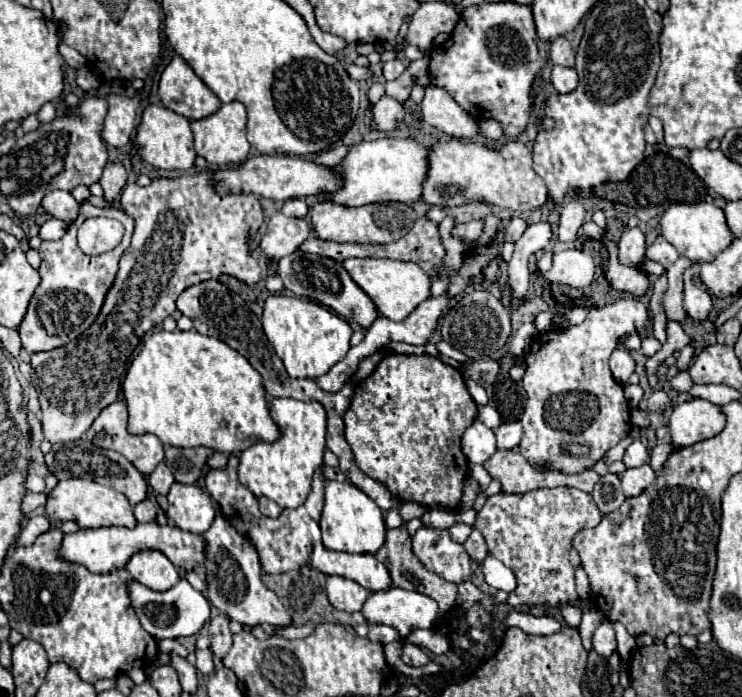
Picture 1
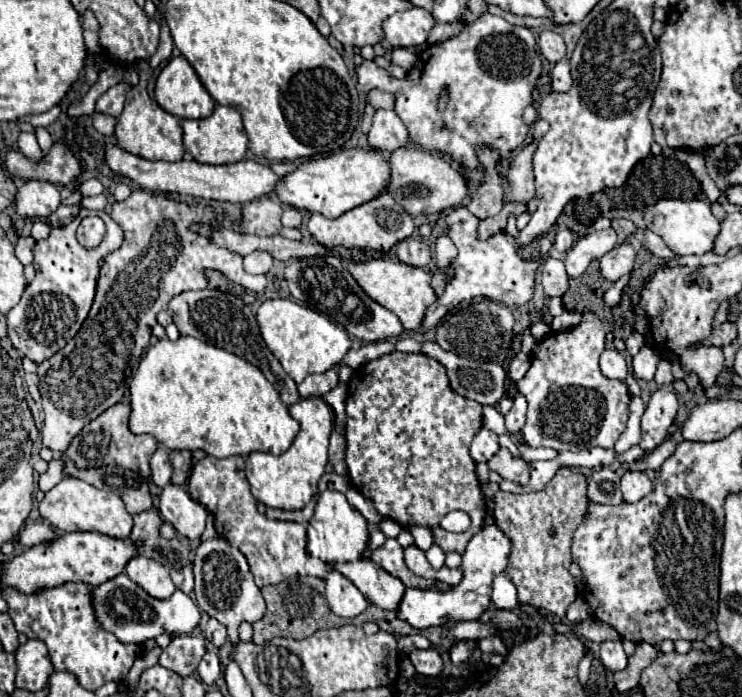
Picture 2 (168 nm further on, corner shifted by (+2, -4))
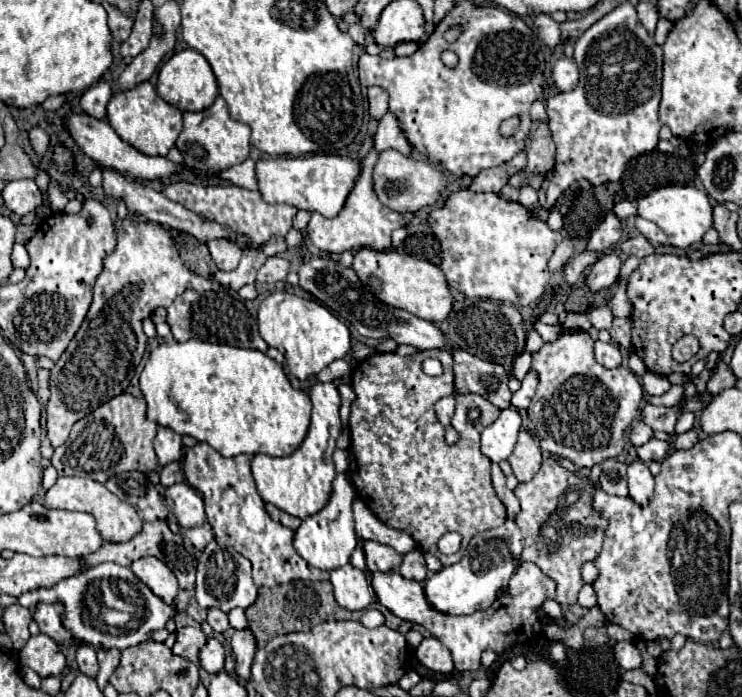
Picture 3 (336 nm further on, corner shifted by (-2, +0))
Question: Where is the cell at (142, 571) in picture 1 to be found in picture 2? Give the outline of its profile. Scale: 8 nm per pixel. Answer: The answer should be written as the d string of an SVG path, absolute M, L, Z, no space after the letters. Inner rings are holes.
M142 555L132 557L124 571L136 585L140 585L146 593L150 593L156 599L170 599L172 593L176 591L168 575L168 569L162 563L156 563L148 557Z

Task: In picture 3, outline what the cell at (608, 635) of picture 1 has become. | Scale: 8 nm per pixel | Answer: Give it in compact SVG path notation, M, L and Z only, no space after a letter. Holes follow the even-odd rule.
M622 641L616 643L614 645L614 657L616 657L616 661L620 663L622 669L636 669L642 663L640 653L634 647L634 643L622 643Z

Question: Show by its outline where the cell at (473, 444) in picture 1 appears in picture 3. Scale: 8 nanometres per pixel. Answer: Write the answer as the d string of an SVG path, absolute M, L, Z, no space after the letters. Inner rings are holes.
M502 411L500 417L484 429L482 433L482 443L480 443L480 451L492 461L492 463L500 463L504 459L510 457L518 431L520 431L520 415L512 413L512 411Z

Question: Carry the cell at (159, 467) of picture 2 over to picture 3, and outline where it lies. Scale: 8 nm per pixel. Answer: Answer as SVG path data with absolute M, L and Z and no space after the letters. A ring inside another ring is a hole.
M158 427L158 435L154 439L154 451L160 467L166 467L172 461L182 457L182 437L168 427Z

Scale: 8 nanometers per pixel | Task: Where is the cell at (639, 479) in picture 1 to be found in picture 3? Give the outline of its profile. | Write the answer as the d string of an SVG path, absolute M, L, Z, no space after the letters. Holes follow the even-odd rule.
M634 461L628 465L628 489L630 499L638 505L646 503L654 493L654 475L650 473L648 465L642 461Z

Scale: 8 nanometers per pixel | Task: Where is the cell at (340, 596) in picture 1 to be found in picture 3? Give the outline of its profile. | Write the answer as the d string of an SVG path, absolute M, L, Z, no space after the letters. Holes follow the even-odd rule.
M352 563L332 569L330 581L338 605L348 611L360 611L376 601L376 595L370 585L370 575L366 571L356 569Z

